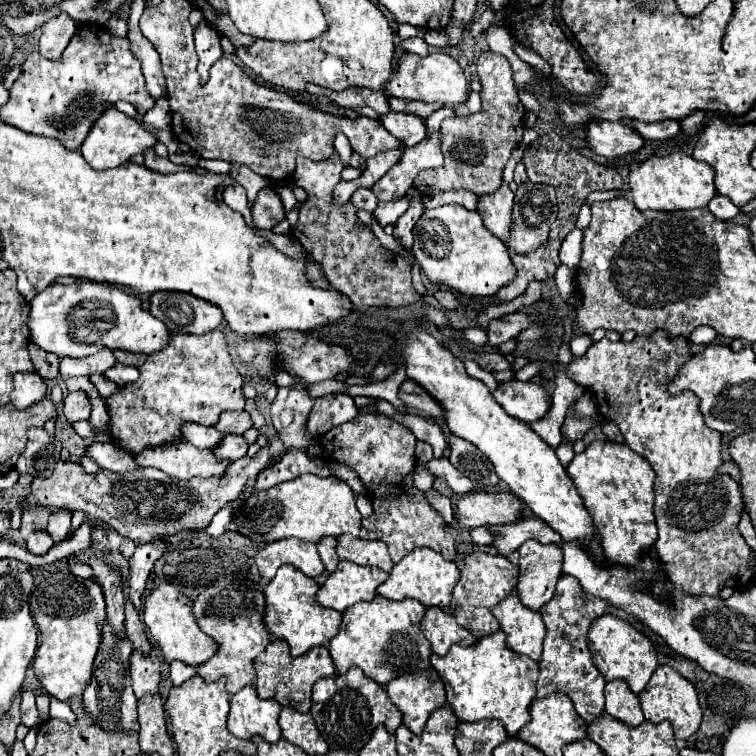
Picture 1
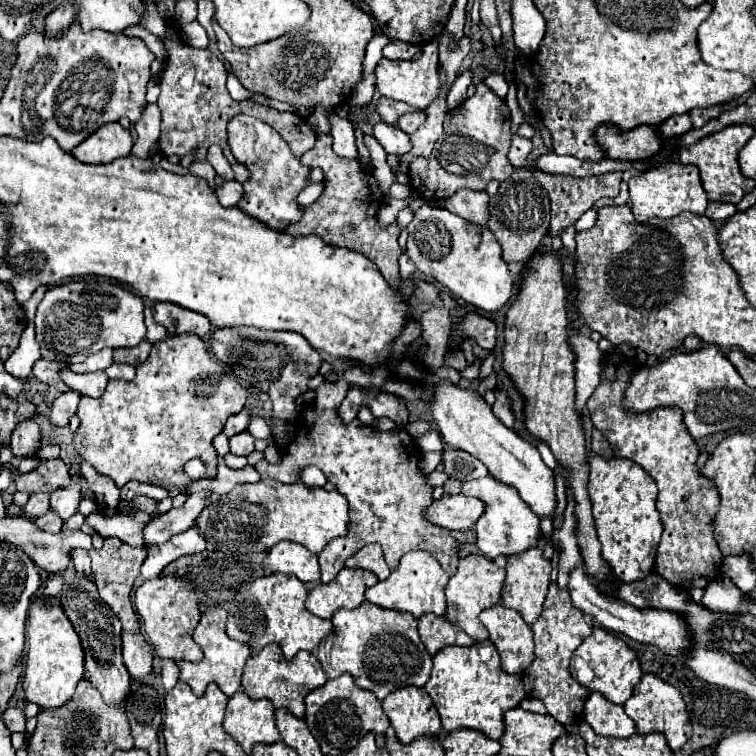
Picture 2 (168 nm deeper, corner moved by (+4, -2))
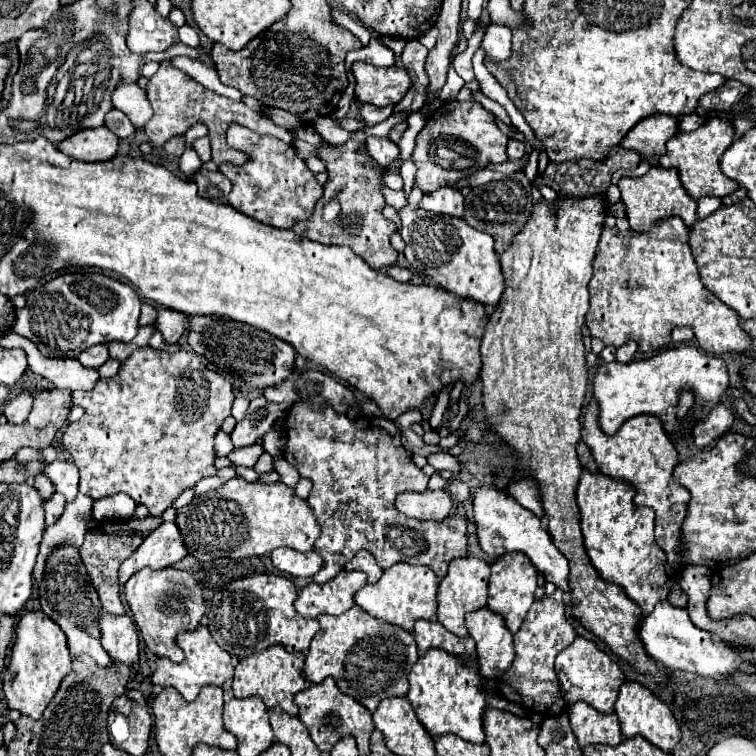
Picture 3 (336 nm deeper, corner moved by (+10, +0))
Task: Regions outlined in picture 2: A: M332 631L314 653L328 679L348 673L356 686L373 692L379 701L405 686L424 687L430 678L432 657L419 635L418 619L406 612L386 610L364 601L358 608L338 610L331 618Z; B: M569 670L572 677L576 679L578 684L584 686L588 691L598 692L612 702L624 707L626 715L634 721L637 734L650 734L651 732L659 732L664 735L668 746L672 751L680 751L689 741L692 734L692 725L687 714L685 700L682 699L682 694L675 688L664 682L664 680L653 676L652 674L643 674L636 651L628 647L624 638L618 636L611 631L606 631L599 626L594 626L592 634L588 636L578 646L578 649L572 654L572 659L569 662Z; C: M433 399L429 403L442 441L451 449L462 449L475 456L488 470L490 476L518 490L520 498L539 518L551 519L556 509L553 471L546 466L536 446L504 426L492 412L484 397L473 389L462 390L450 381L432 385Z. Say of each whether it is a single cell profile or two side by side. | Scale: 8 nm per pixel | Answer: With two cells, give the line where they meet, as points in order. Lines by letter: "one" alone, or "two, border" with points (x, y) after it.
A: one
B: two, border (643, 674), (633, 690), (623, 705)
C: one

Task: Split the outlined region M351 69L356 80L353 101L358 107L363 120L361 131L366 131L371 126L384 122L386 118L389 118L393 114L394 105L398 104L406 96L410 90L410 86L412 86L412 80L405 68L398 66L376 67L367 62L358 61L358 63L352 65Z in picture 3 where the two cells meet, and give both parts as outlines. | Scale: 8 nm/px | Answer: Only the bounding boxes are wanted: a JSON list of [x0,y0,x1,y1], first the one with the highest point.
[[351,61,412,107],[353,97,393,131]]

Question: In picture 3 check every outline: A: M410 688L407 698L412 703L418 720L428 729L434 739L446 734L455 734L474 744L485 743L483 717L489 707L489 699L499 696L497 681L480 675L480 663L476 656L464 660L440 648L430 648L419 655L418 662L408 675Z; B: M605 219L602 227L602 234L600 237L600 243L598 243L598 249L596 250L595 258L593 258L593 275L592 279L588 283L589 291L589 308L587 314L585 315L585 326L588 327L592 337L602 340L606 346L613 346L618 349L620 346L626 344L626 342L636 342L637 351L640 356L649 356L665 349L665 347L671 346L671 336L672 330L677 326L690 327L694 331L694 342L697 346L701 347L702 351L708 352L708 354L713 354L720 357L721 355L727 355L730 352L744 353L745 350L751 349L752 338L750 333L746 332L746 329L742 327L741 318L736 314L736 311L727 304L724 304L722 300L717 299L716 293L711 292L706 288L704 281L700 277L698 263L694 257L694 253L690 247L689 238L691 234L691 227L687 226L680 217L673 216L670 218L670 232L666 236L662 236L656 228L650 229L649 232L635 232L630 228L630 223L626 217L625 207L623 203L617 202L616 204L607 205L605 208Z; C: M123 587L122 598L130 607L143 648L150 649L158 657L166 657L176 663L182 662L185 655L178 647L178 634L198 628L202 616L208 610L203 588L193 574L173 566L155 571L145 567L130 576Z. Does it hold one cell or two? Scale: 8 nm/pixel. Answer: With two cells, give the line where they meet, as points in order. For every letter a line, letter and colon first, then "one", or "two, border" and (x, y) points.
A: one
B: one
C: one

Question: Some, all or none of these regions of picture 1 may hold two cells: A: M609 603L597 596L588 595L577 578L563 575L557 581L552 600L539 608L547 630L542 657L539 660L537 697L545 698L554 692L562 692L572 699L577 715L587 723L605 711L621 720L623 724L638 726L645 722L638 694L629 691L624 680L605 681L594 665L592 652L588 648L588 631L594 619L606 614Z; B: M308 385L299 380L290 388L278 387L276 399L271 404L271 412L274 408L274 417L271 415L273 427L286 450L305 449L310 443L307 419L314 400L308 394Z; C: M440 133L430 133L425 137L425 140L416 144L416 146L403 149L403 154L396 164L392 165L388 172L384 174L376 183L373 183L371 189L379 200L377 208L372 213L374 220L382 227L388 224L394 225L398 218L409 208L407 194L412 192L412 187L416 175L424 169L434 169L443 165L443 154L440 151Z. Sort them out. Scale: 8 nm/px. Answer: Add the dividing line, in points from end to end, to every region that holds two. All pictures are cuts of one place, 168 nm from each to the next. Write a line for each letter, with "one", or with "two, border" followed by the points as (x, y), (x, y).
A: two, border (607, 681), (603, 688), (605, 710)
B: one
C: two, border (406, 197), (392, 200), (379, 202)

